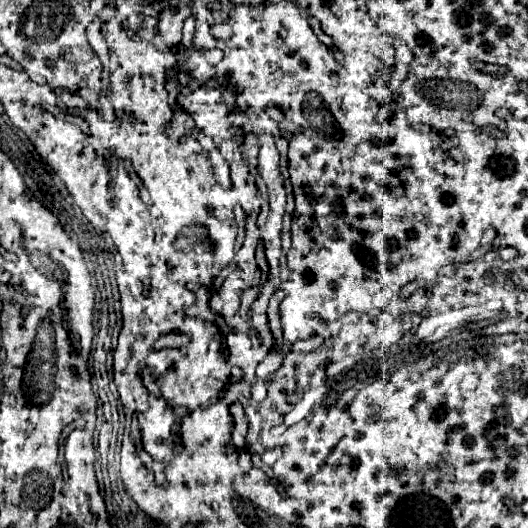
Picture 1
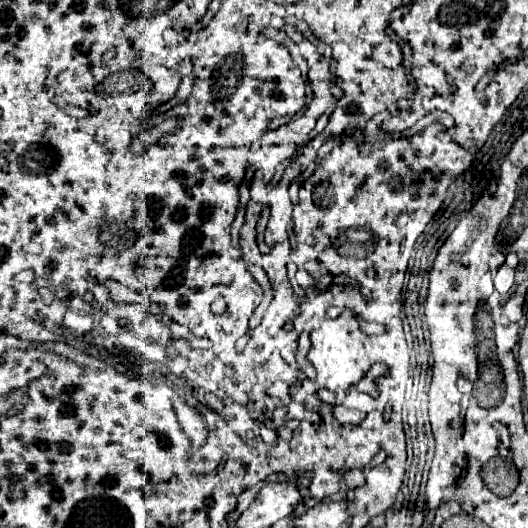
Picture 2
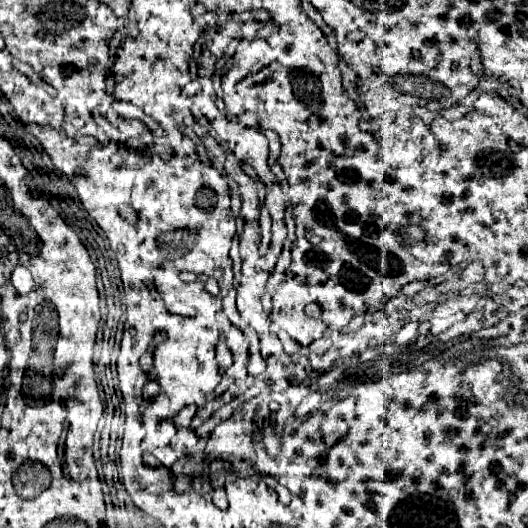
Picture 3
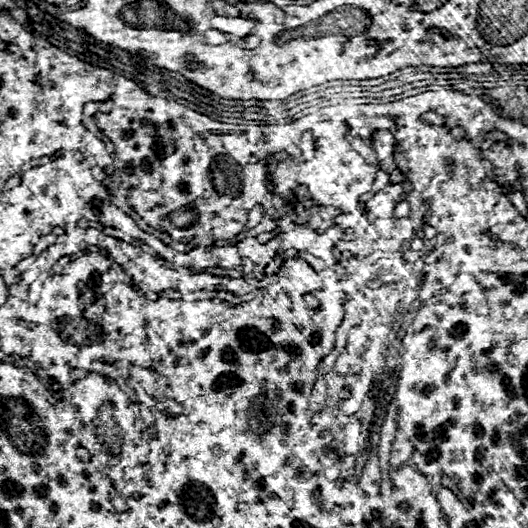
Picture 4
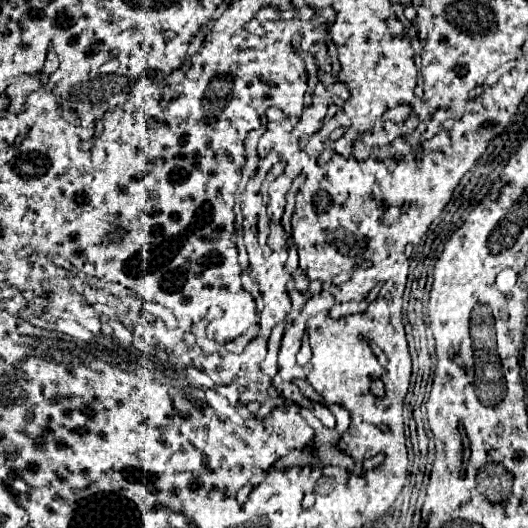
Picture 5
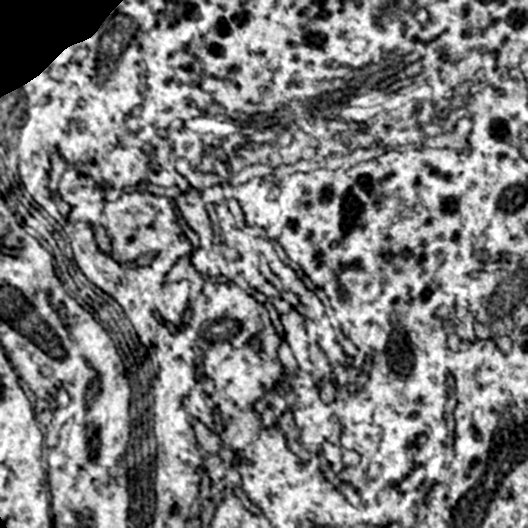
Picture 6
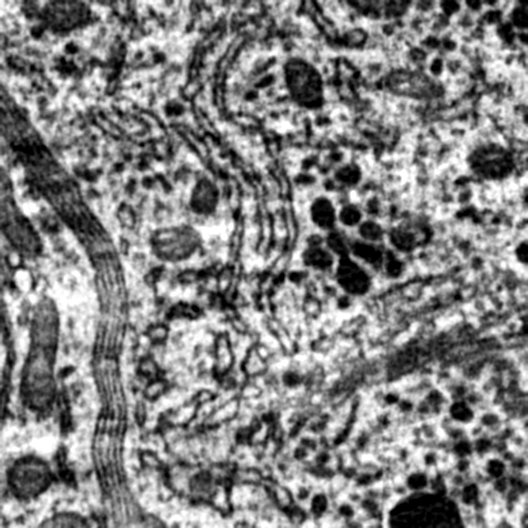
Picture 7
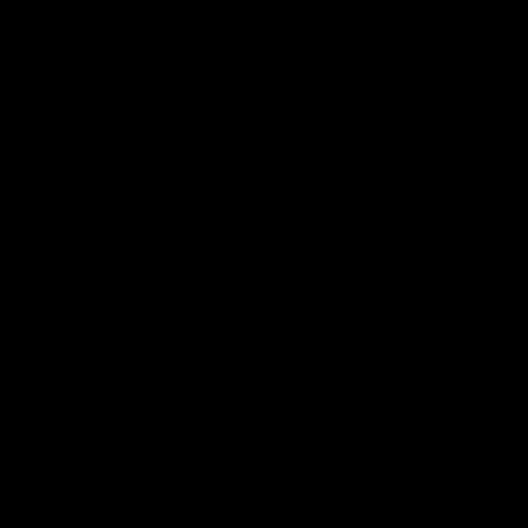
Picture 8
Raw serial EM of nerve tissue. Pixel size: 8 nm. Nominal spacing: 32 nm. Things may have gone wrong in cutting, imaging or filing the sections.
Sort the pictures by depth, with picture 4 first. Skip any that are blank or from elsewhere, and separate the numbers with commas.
4, 2, 7, 3, 5, 6, 1

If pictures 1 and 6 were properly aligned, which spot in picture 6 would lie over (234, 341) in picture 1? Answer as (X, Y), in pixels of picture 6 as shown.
(194, 220)

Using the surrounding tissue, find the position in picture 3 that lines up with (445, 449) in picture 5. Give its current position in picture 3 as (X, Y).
(82, 449)

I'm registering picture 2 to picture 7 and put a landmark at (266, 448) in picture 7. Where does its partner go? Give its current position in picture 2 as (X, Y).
(261, 448)

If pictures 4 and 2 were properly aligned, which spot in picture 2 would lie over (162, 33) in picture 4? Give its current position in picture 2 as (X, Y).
(509, 203)

